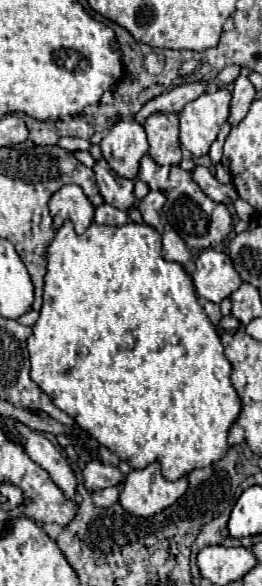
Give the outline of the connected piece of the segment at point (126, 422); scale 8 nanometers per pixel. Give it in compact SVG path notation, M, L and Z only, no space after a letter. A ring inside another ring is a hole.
M66 220L50 240L46 248L46 276L44 276L44 304L40 310L40 318L32 326L32 336L26 340L30 354L30 378L40 386L40 390L52 400L54 406L64 410L68 416L76 420L80 428L84 428L92 438L96 438L102 446L110 448L120 460L130 462L132 468L144 468L146 464L160 462L162 476L166 480L178 480L186 476L194 468L204 468L220 460L228 450L228 428L234 424L240 412L240 398L230 382L230 362L224 356L224 348L216 326L208 320L202 306L198 304L194 282L186 274L186 270L178 262L168 262L162 258L162 236L156 228L148 224L126 222L122 226L106 226L106 224L90 224L84 234L76 234L70 220Z

